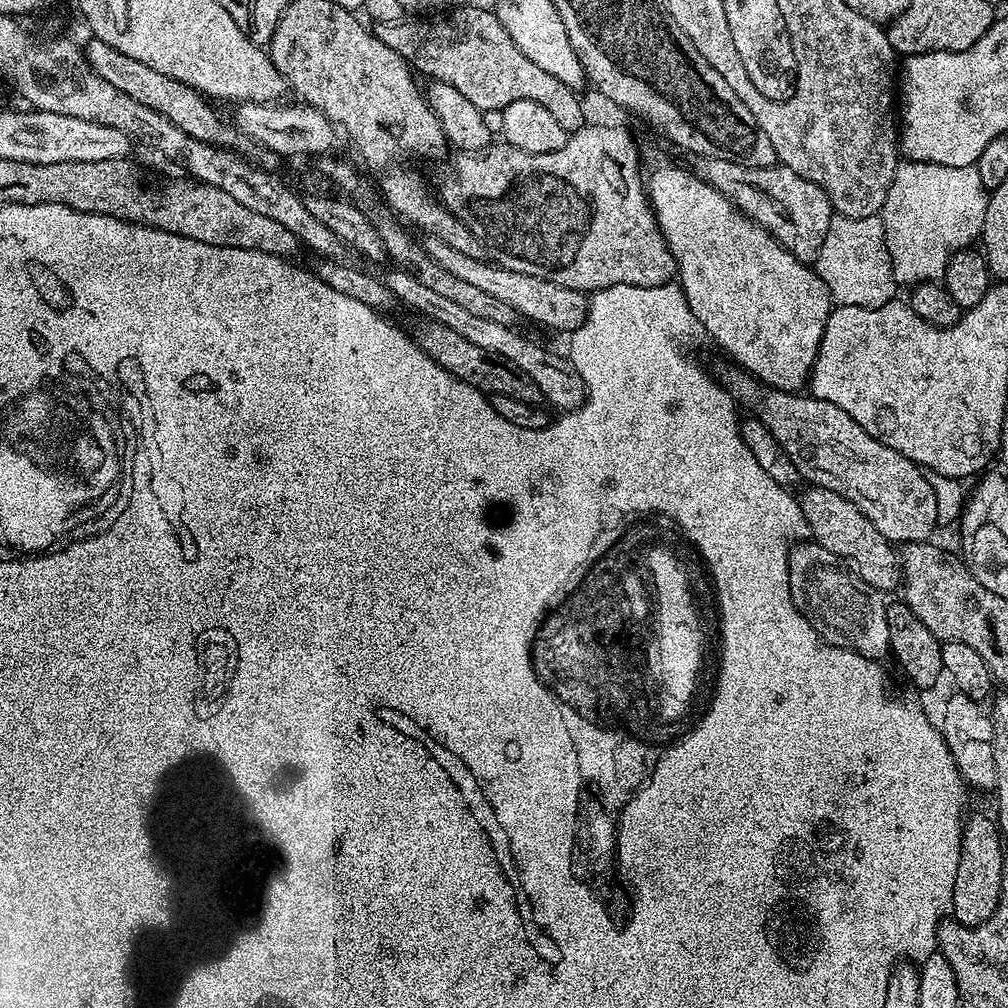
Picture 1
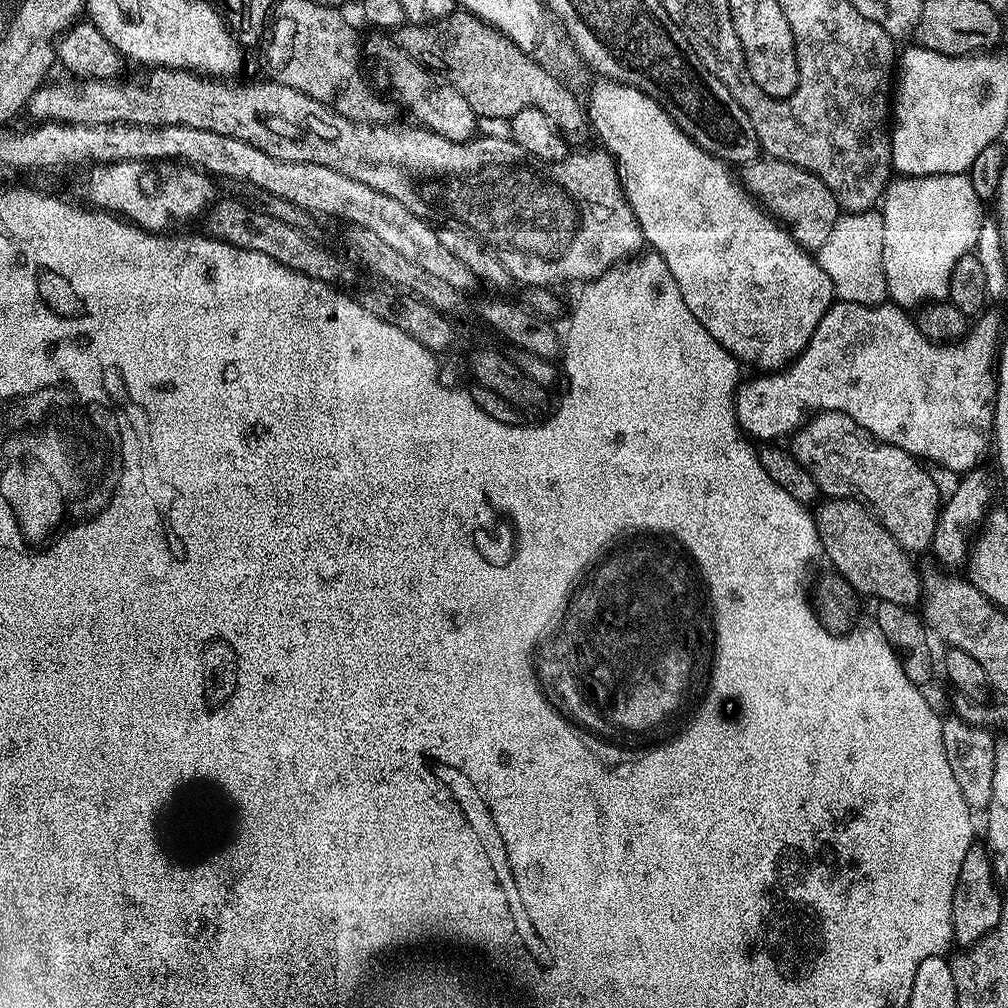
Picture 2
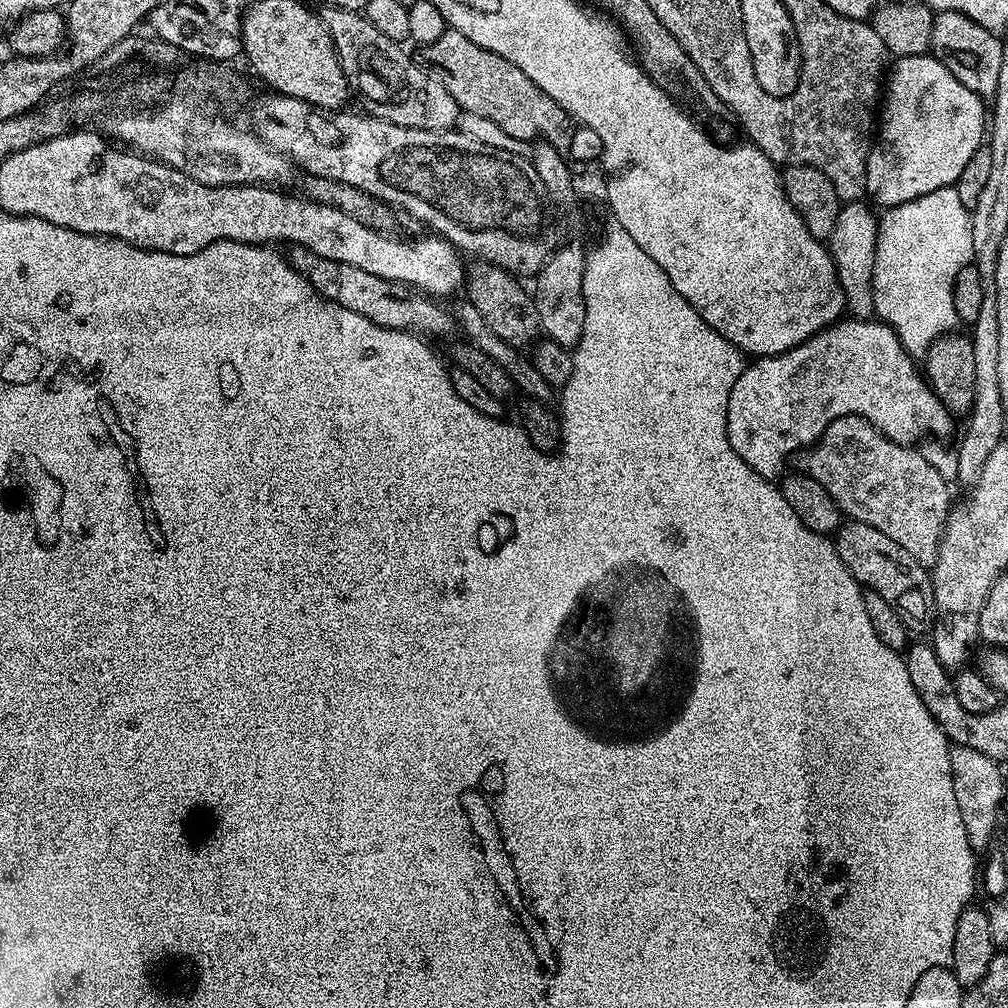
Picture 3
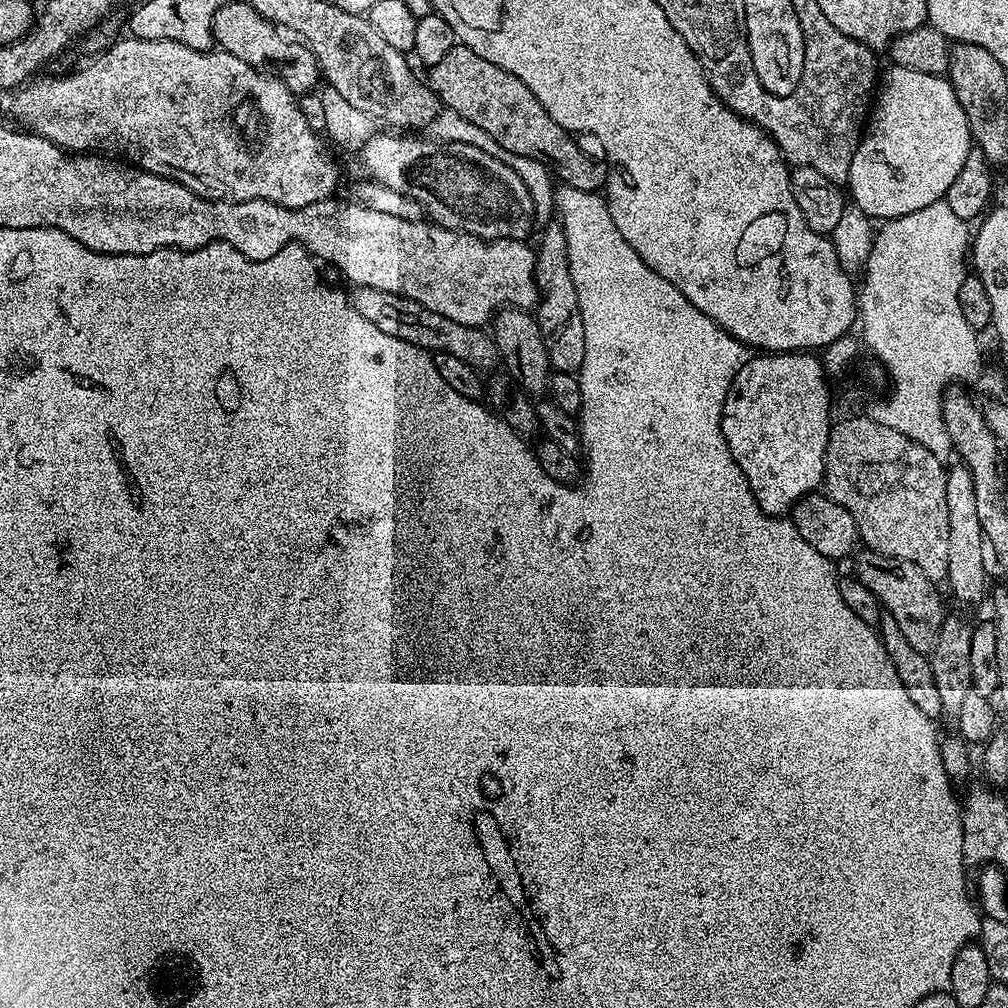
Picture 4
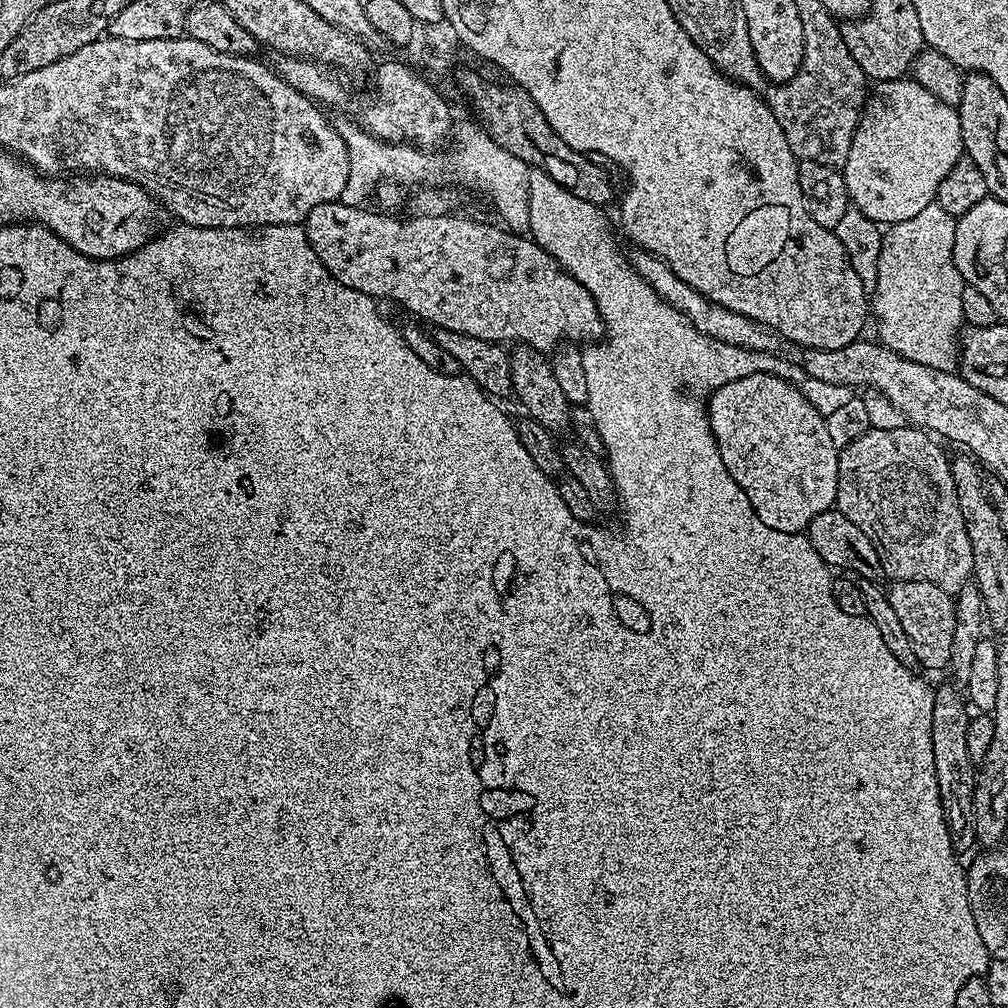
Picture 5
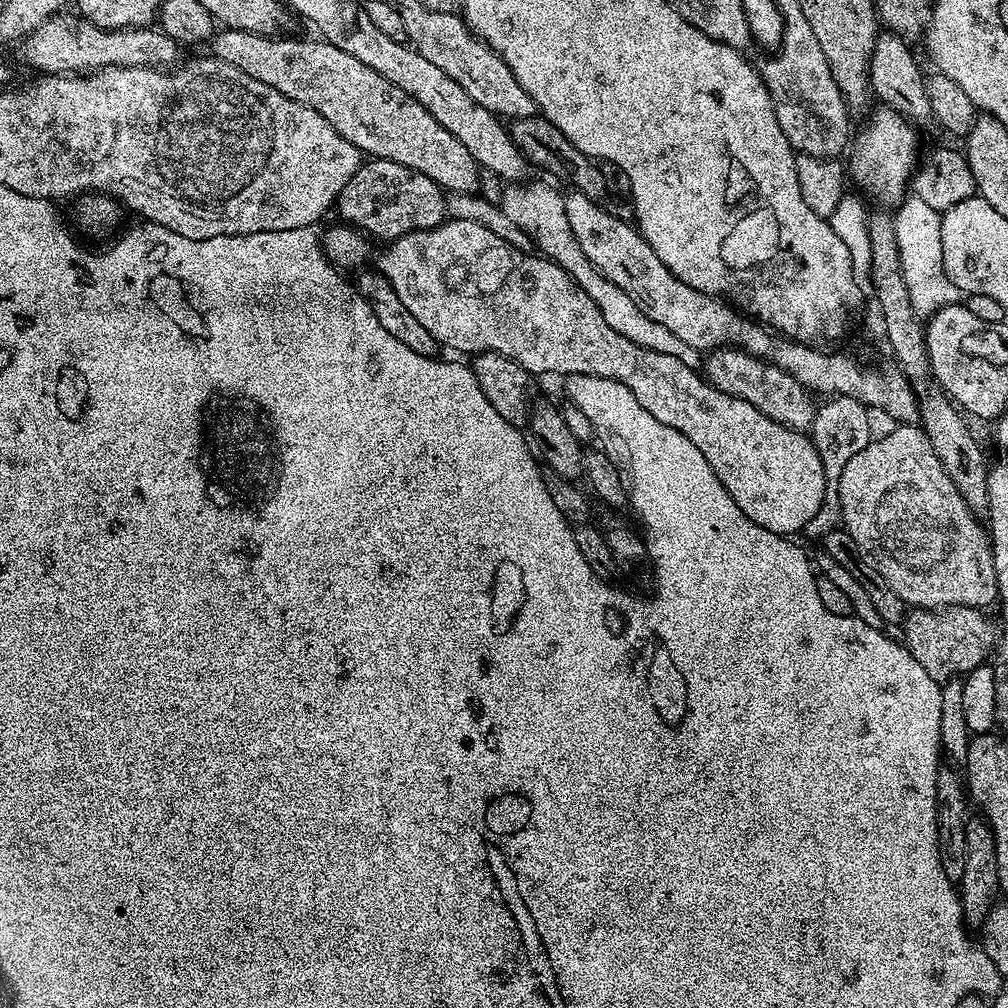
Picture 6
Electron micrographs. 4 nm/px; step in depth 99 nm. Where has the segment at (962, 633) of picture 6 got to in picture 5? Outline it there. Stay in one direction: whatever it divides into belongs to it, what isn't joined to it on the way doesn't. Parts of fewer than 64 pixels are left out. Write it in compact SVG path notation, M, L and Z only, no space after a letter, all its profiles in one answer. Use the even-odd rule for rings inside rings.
M897 580L891 587L887 589L888 601L902 622L902 630L906 630L912 660L924 668L947 669L952 658L950 646L954 646L955 599L925 580Z

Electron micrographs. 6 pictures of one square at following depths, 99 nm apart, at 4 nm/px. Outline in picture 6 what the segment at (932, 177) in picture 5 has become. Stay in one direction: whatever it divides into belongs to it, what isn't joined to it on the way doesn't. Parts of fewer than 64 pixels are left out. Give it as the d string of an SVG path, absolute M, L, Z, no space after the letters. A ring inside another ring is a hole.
M887 106L878 108L877 112L869 118L868 125L857 136L855 133L850 151L847 153L849 156L848 160L846 159L846 172L851 183L853 180L869 201L877 200L880 203L877 205L880 206L896 206L905 199L910 188L912 173L918 167L915 132L917 129L913 121L904 117L901 112L896 112Z

